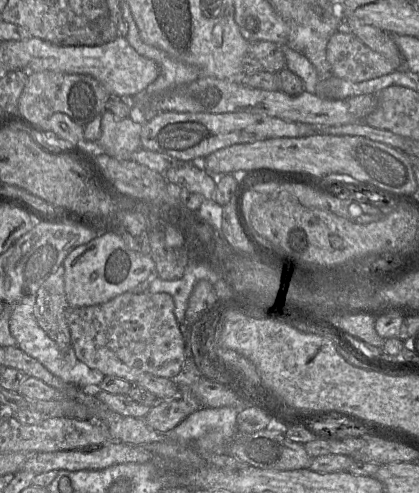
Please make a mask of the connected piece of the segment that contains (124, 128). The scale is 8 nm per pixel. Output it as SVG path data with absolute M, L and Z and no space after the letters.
M104 111L101 120L101 134L97 141L103 153L118 160L131 160L134 152L141 149L142 124L129 117L118 118Z

